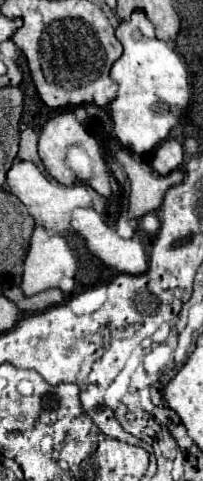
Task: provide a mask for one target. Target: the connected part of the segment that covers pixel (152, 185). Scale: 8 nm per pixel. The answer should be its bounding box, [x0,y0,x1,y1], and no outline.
[116,150,184,218]

